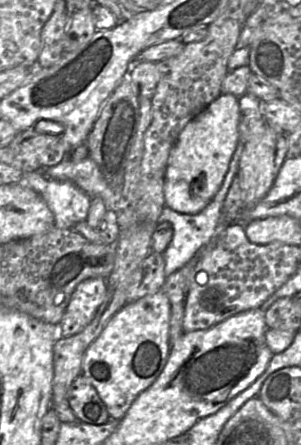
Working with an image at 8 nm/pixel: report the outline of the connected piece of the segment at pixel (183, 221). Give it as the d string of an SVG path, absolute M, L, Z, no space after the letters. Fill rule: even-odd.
M239 134L238 144L230 160L229 169L224 177L221 187L202 211L197 214L185 214L177 212L169 208L168 206L165 206L163 208L157 222L169 222L173 227L173 238L170 244L165 249L165 251L162 253L165 261L164 272L166 277L168 277L175 271L182 268L185 264L187 264L194 257L197 251L202 246L207 244L212 238L219 222L225 198L229 191L231 183L238 172L240 157L243 152L243 148L244 142L242 142L242 137Z

